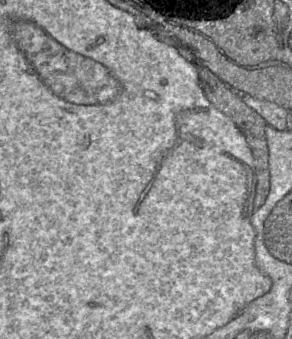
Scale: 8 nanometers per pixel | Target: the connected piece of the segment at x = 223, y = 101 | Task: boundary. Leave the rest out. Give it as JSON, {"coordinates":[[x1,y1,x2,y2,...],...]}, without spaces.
{"coordinates":[[197,63,197,69,200,85,206,98,216,109,228,116,236,124,245,136,246,142,252,151,255,172,255,211,264,204,270,191,269,151,265,134,267,123,257,112,244,103,241,94,229,88,212,72,199,63]]}

